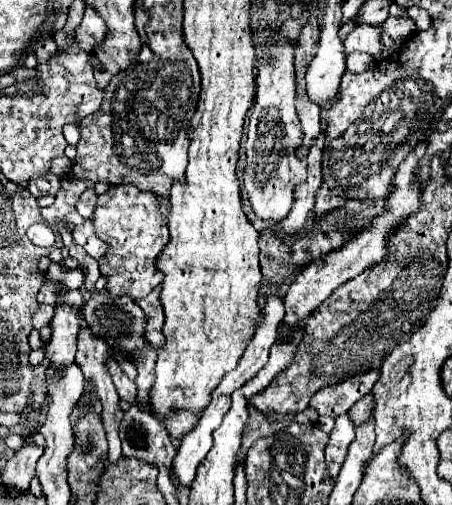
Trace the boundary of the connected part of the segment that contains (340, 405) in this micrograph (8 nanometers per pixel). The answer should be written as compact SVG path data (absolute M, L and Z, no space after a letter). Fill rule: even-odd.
M373 370L373 372L353 376L349 380L343 380L335 386L323 388L321 392L317 392L313 396L313 402L309 402L309 406L315 408L319 412L319 416L337 418L337 416L349 412L349 408L359 398L369 394L373 384L377 382L377 378L379 378L379 370Z

